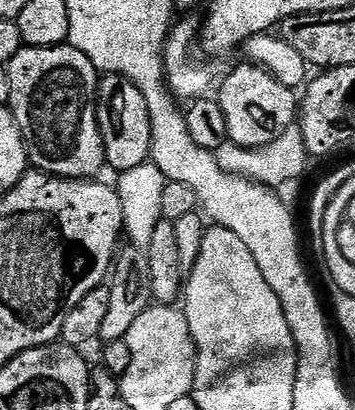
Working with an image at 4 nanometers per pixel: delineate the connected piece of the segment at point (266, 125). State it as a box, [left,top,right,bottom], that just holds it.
[216,61,300,147]

